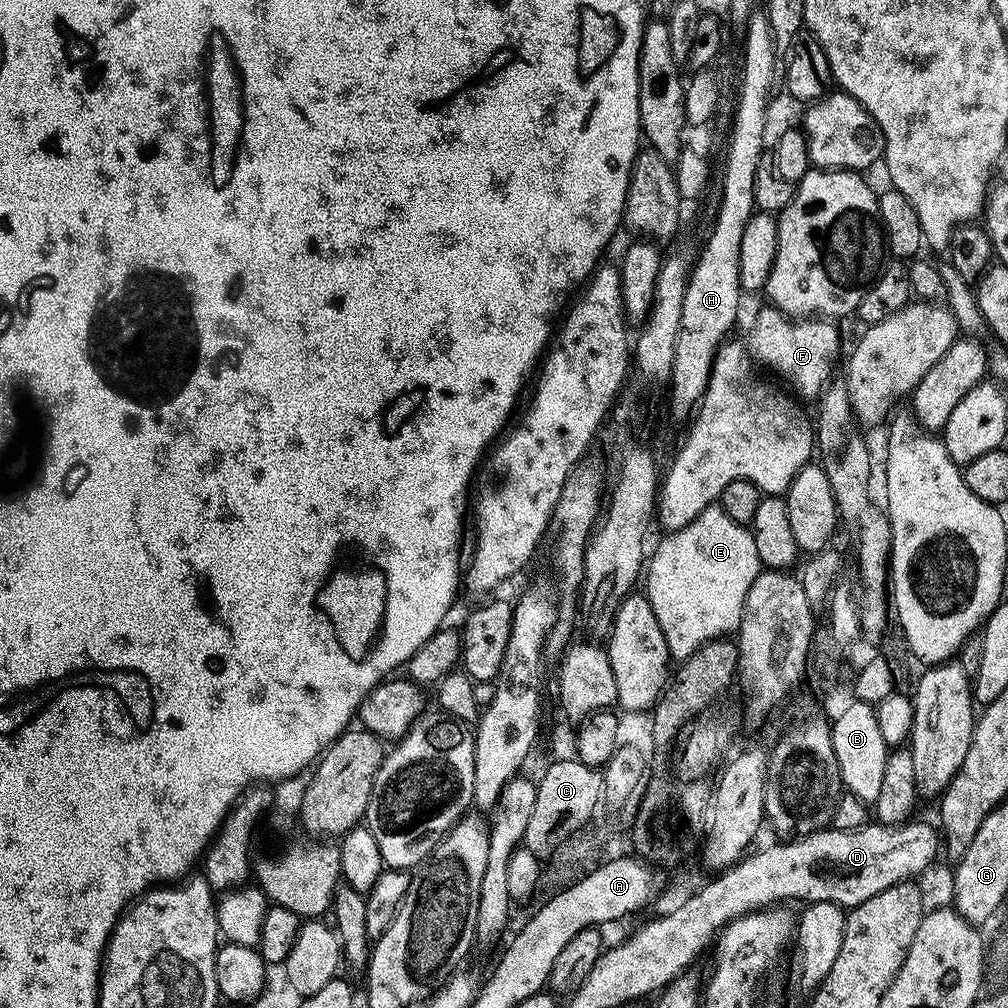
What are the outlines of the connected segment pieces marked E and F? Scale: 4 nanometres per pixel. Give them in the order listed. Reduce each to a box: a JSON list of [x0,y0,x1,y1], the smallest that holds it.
[[646,506,762,662],[746,306,840,398]]

